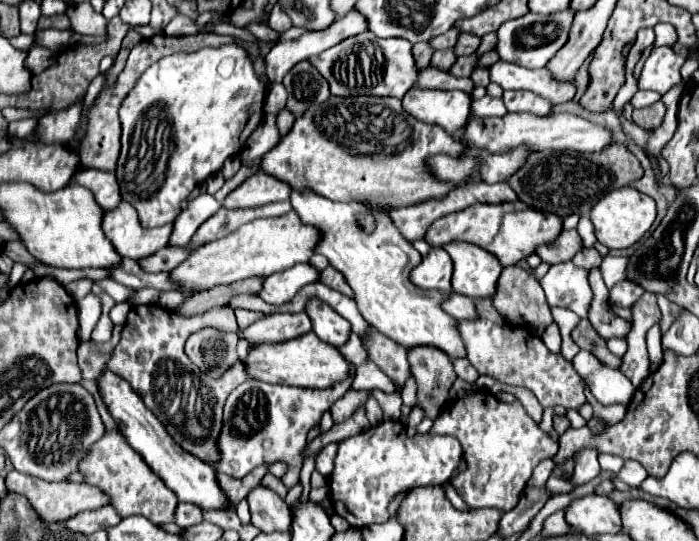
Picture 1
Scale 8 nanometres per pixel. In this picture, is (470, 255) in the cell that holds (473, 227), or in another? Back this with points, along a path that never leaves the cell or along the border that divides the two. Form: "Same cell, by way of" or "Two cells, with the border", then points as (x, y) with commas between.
Two cells, with the border (444, 247), (452, 242), (467, 242), (468, 244), (479, 246), (490, 254), (494, 254), (503, 267)

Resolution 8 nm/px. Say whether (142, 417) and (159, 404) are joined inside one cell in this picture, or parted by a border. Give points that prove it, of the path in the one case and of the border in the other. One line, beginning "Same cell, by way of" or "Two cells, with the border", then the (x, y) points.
Two cells, with the border (125, 381), (140, 396), (146, 408), (151, 410), (152, 414), (162, 422), (168, 434), (176, 442)

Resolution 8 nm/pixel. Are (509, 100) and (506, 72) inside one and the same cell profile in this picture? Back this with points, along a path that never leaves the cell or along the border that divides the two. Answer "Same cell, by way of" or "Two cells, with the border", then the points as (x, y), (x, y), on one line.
Two cells, with the border (505, 91), (530, 90), (530, 92), (538, 94), (538, 96), (541, 96), (542, 98), (549, 100), (553, 105)

